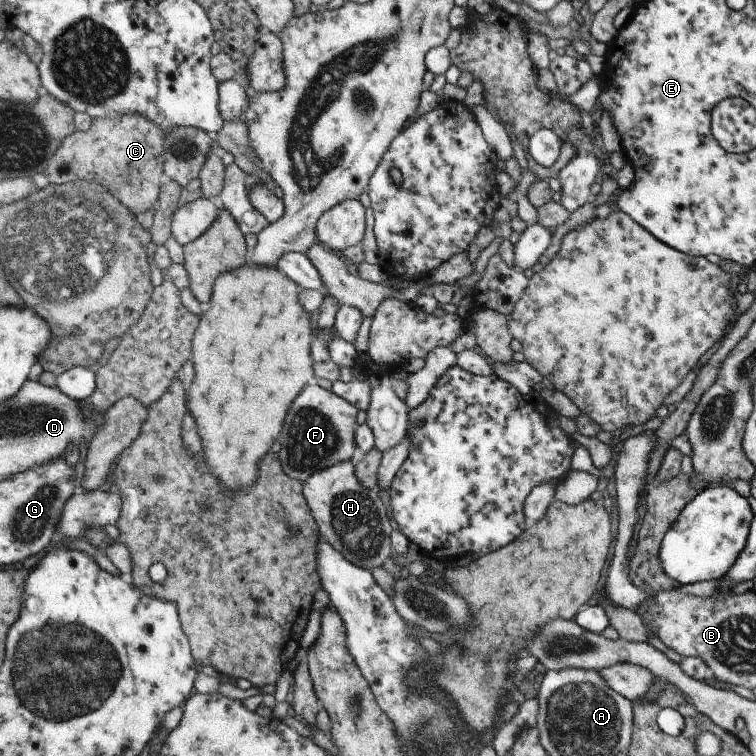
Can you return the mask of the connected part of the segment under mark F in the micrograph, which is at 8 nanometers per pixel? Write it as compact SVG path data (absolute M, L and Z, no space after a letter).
M314 383L307 385L301 398L297 398L297 402L293 404L293 410L289 412L289 418L285 422L283 436L279 438L279 442L283 444L281 462L284 471L291 478L306 482L320 470L351 460L358 447L355 431L357 414L357 406L332 390Z

